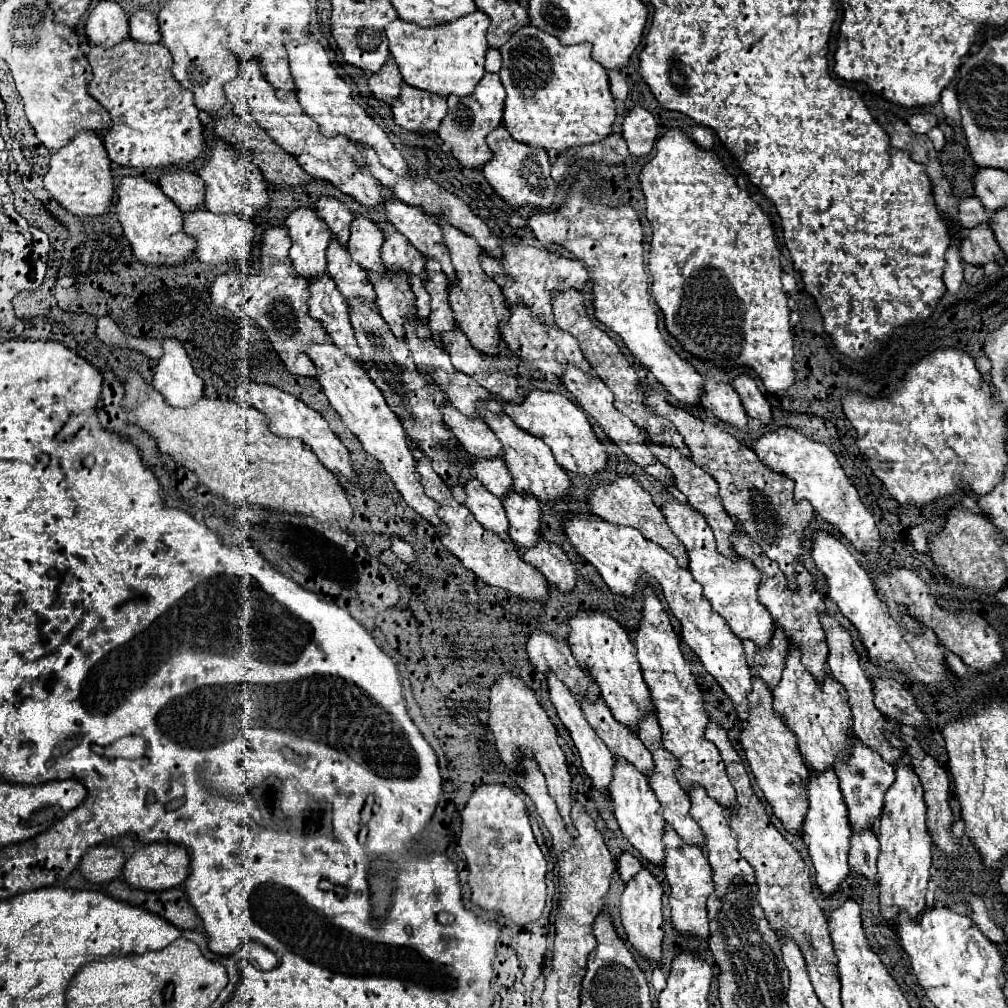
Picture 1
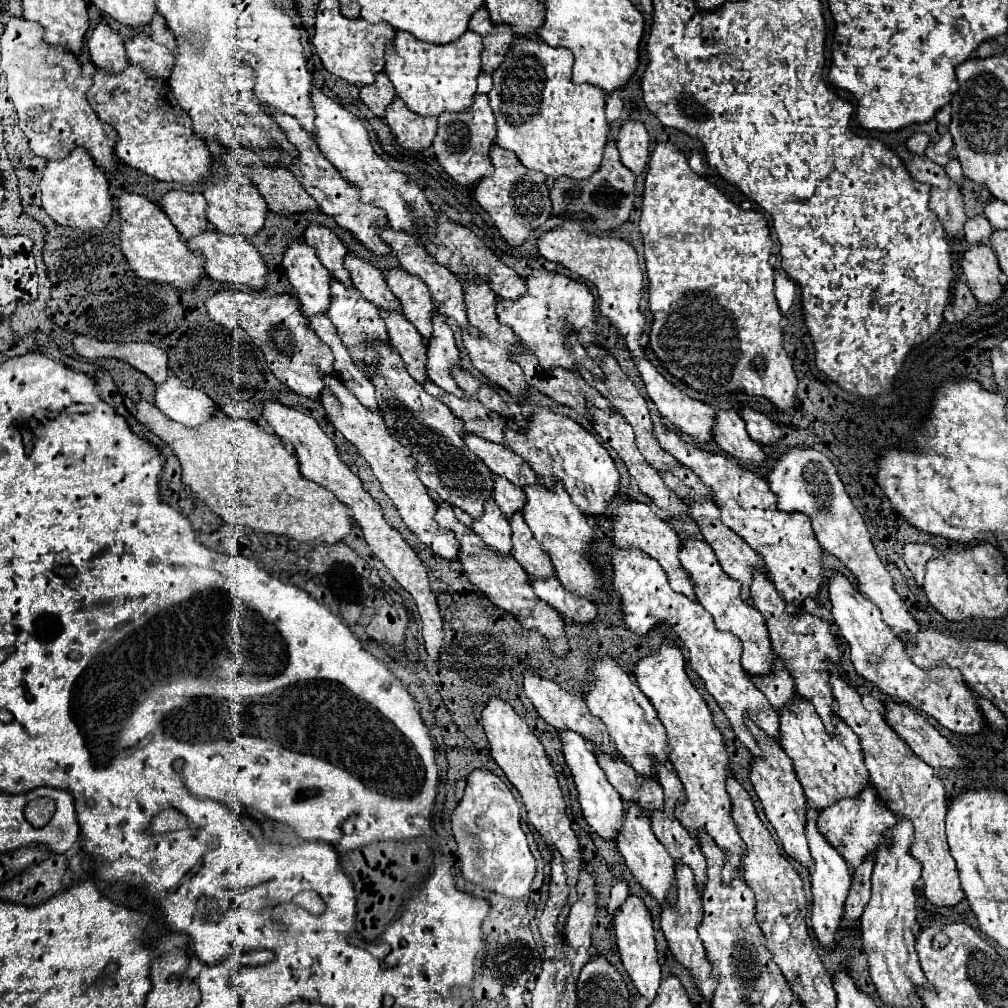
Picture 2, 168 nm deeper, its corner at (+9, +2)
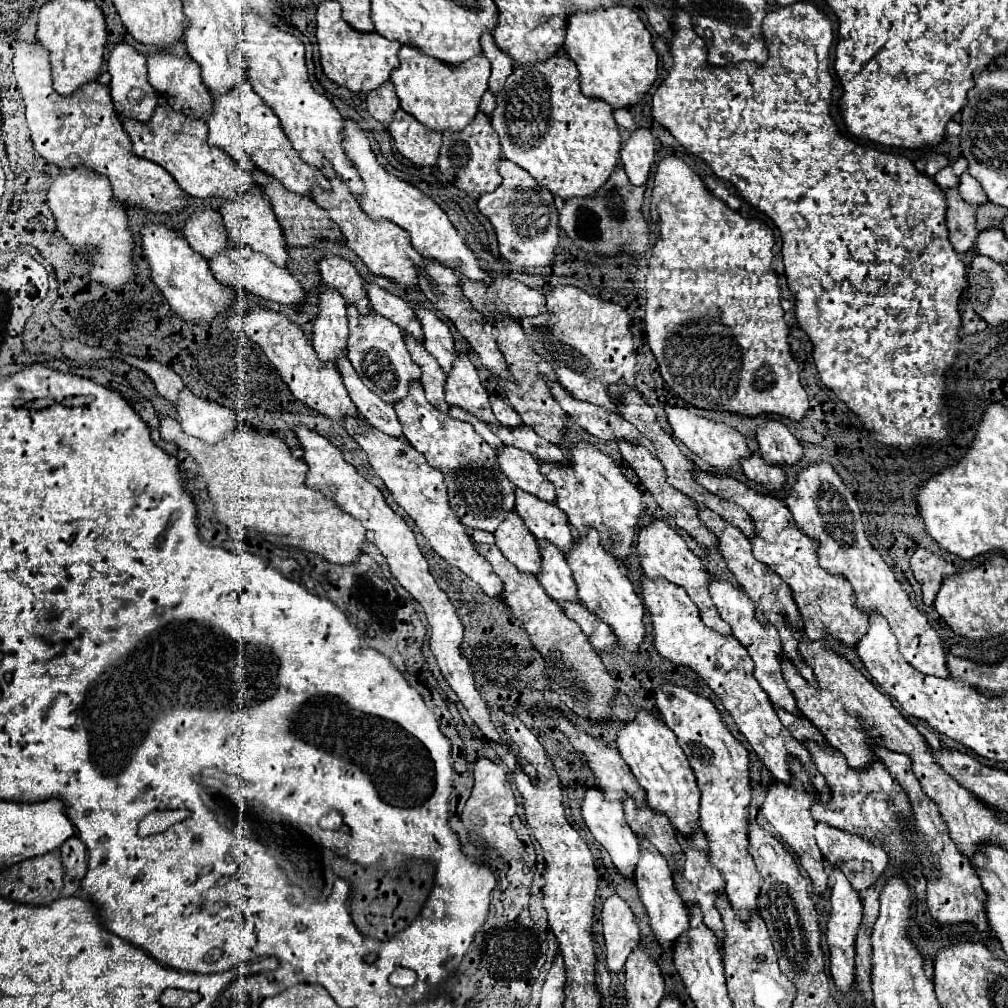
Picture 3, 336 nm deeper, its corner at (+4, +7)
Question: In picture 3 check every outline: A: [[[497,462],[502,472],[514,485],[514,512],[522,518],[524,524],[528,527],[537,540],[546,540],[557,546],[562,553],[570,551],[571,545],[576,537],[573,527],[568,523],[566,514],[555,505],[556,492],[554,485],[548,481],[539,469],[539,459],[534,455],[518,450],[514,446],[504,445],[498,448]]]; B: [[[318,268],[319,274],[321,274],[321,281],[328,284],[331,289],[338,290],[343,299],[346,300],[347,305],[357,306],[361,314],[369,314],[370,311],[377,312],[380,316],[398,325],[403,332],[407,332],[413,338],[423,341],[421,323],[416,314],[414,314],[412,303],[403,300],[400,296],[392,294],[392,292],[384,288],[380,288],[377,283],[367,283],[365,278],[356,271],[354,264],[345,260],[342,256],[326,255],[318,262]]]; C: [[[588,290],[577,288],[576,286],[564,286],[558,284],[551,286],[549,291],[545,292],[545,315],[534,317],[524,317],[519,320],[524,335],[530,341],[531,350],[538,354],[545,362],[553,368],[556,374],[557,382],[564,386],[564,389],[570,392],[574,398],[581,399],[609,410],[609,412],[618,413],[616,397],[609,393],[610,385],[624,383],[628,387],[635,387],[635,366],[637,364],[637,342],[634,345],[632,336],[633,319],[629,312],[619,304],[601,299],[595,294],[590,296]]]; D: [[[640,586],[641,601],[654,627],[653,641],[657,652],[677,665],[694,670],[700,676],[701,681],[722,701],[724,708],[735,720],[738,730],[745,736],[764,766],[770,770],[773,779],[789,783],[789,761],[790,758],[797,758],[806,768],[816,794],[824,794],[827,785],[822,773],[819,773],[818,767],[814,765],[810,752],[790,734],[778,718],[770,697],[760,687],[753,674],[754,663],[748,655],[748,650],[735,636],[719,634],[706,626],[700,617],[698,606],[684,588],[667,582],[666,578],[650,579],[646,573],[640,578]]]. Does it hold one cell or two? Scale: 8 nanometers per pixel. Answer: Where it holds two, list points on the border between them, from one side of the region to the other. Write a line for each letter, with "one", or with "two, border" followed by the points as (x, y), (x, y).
A: two, border (515, 487), (517, 486), (524, 491), (554, 503)
B: two, border (366, 282), (363, 285), (363, 290), (371, 310)
C: one
D: one

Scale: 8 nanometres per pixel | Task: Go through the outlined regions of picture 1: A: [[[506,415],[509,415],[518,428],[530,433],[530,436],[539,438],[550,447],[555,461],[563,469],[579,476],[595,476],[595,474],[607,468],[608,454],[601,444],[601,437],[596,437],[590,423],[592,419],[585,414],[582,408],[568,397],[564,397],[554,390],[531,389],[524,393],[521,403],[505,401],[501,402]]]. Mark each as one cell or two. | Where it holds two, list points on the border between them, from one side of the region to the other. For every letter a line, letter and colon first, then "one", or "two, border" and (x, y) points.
A: one

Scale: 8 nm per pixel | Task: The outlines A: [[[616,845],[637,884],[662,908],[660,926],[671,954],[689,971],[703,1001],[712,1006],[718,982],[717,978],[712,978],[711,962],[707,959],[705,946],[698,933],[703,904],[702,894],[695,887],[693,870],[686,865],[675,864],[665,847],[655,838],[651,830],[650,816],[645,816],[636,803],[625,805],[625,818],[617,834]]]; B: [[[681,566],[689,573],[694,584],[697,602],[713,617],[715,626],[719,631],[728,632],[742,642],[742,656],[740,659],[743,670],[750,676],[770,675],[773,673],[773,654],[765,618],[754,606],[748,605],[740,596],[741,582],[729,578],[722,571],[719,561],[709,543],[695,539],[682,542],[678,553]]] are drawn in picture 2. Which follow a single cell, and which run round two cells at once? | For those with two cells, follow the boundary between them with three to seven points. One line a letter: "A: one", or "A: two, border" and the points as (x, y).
A: two, border (676, 864), (674, 869), (675, 902), (671, 905), (665, 903), (661, 907)
B: one

